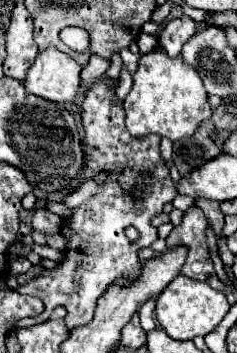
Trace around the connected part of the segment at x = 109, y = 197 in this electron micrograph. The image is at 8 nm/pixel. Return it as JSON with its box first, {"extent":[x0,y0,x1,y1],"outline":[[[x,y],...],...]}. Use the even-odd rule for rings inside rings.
{"extent":[16,80,178,328],"outline":[[[106,80],[92,84],[80,104],[80,118],[86,144],[86,168],[92,172],[82,172],[78,180],[92,180],[100,172],[104,172],[106,178],[90,200],[82,202],[68,218],[64,218],[60,228],[62,236],[66,238],[64,260],[58,262],[56,268],[40,272],[32,282],[16,288],[20,294],[38,296],[46,308],[66,308],[68,328],[88,324],[92,320],[96,300],[112,284],[126,286],[142,274],[138,250],[158,240],[158,232],[150,220],[152,216],[160,214],[162,206],[172,202],[172,198],[178,194],[166,162],[160,156],[158,136],[138,140],[126,130],[122,100],[116,96],[114,84]],[[126,226],[134,226],[140,232],[140,238],[132,244],[124,236]]]}

